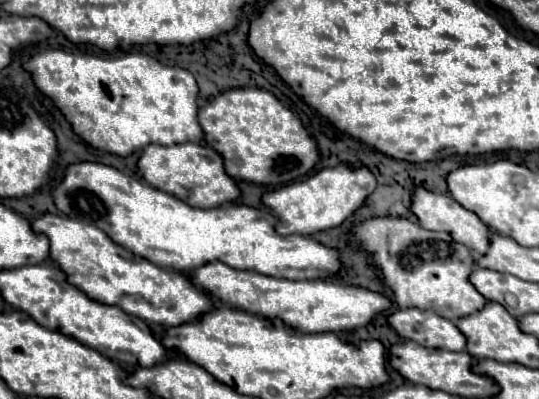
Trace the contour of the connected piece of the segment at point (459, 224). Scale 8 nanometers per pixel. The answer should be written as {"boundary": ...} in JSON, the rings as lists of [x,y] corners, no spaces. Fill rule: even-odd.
{"boundary":[[[415,188],[415,196],[413,196],[411,210],[419,218],[419,222],[421,222],[423,228],[449,232],[455,242],[465,244],[477,256],[483,256],[487,252],[489,244],[491,244],[491,228],[485,222],[481,222],[477,214],[473,214],[471,210],[465,210],[449,194],[435,194],[435,192],[429,192],[429,190],[423,190],[423,188]]]}

